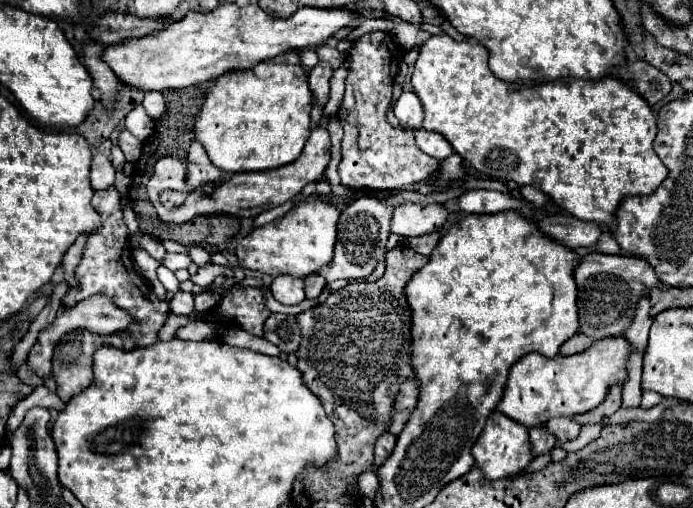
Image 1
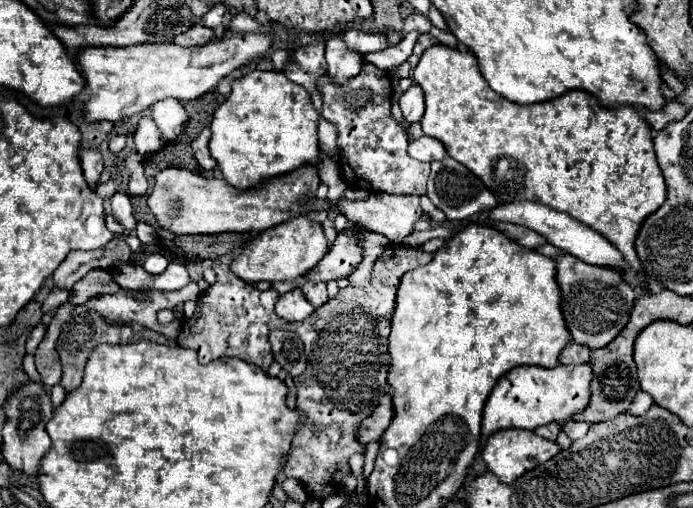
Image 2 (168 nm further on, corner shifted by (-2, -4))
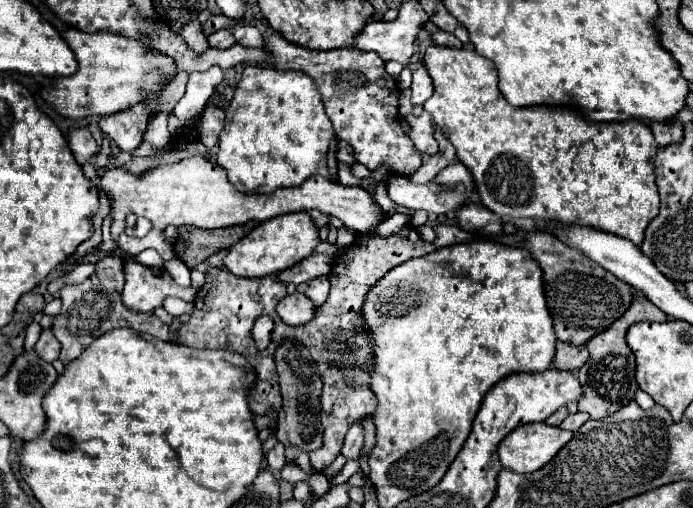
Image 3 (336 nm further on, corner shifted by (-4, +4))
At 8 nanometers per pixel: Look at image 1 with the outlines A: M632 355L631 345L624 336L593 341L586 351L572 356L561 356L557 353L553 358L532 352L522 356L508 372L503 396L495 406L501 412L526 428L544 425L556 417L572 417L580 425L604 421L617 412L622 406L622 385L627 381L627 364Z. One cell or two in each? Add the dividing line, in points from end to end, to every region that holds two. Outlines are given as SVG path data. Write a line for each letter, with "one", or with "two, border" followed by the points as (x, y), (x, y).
A: two, border (622, 384), (614, 383), (597, 405), (587, 411), (575, 413), (571, 416)

